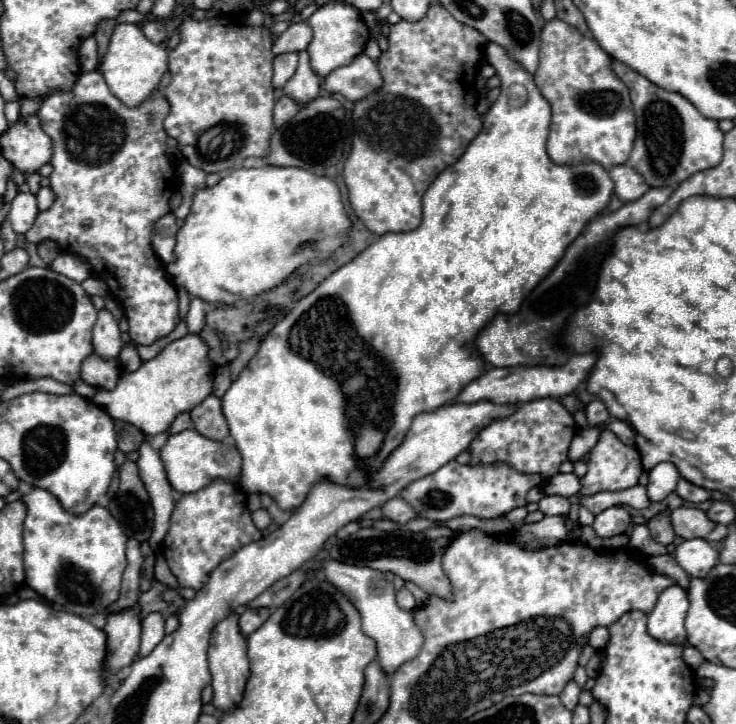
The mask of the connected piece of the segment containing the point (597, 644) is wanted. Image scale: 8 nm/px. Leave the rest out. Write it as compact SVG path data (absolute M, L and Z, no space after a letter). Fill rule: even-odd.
M596 627L592 629L590 637L588 637L588 643L594 647L594 649L604 649L604 645L608 643L608 629L606 627Z

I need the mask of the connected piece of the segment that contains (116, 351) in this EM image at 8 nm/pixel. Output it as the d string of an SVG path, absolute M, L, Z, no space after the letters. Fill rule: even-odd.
M102 309L98 313L92 341L94 341L96 355L102 357L104 361L114 361L120 357L120 351L122 351L120 329L118 329L118 323L114 321L114 317L106 309Z

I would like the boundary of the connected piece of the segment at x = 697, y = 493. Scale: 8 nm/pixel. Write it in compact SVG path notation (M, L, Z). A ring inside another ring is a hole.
M680 479L680 481L678 481L676 493L678 493L684 501L690 501L690 503L702 503L702 501L710 499L710 495L712 495L708 489L696 487L696 485L692 485L692 483L686 481L686 479Z

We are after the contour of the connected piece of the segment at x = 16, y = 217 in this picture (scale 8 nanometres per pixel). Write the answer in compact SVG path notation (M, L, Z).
M18 193L12 201L8 221L12 223L12 229L16 233L26 233L34 225L38 213L40 211L38 211L36 197L32 193Z

